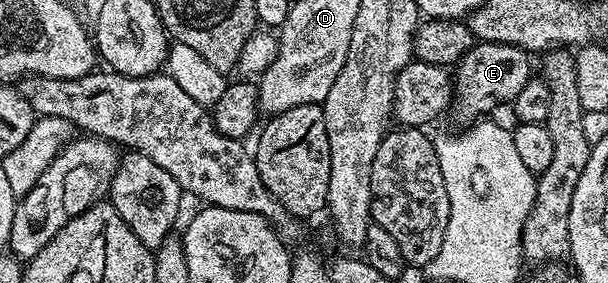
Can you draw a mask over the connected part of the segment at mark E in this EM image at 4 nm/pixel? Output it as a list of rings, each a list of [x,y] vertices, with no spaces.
[[[484,41],[477,43],[470,51],[458,61],[453,69],[453,109],[464,117],[464,122],[471,123],[482,118],[490,109],[495,109],[498,105],[514,102],[517,95],[521,95],[521,87],[532,80],[531,61],[526,52],[518,49],[516,45],[502,45],[496,41]]]

